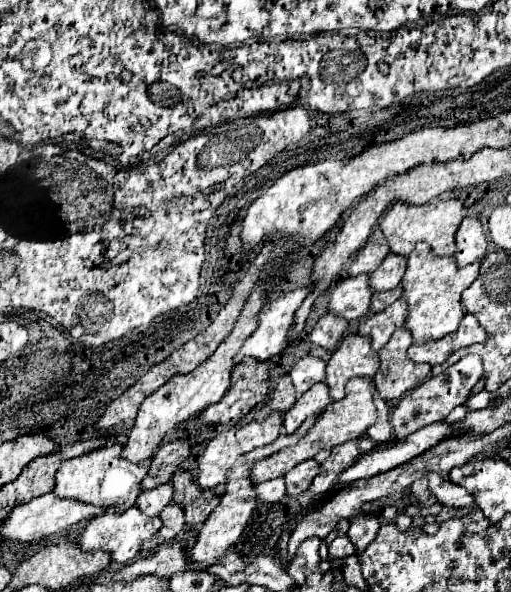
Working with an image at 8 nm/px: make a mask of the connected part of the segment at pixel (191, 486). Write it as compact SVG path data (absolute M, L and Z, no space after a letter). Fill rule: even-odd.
M176 471L172 475L172 485L174 485L172 501L182 503L186 523L192 527L202 525L212 513L212 509L218 505L218 495L214 495L210 489L198 487L188 471Z

